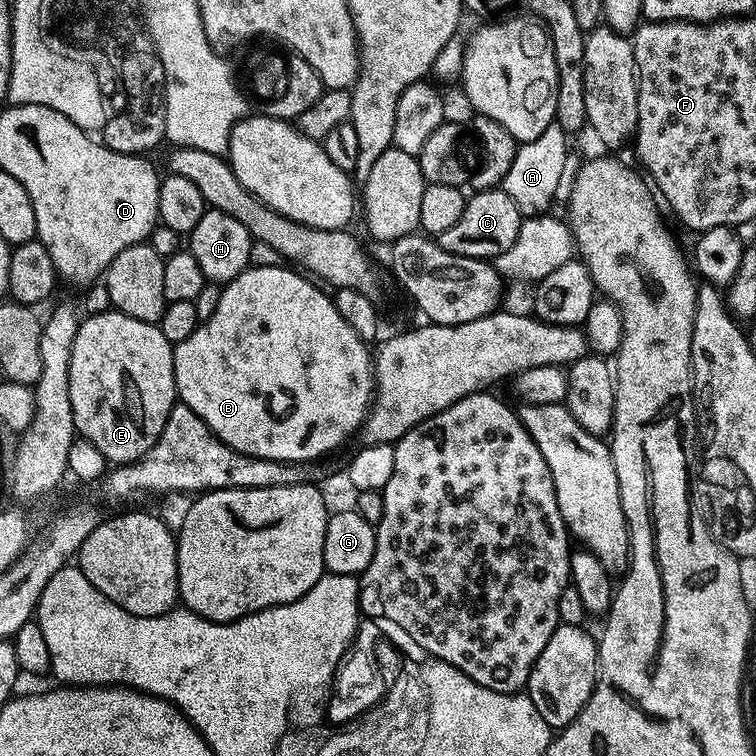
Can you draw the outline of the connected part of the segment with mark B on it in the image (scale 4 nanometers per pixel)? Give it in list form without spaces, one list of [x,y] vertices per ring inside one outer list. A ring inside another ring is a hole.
[[[249,266],[242,274],[233,280],[227,281],[220,289],[218,310],[210,314],[210,318],[197,324],[194,334],[182,342],[178,342],[172,349],[174,362],[174,378],[176,379],[176,395],[179,403],[185,404],[206,426],[212,431],[213,436],[219,438],[223,444],[230,446],[234,451],[247,456],[257,456],[263,460],[283,460],[285,462],[316,462],[318,454],[323,452],[326,457],[334,453],[339,444],[344,444],[348,436],[361,431],[362,425],[370,411],[374,399],[374,360],[370,355],[370,348],[360,336],[354,332],[338,314],[335,299],[323,292],[325,289],[319,283],[311,284],[303,280],[296,272],[288,268],[256,268]]]

